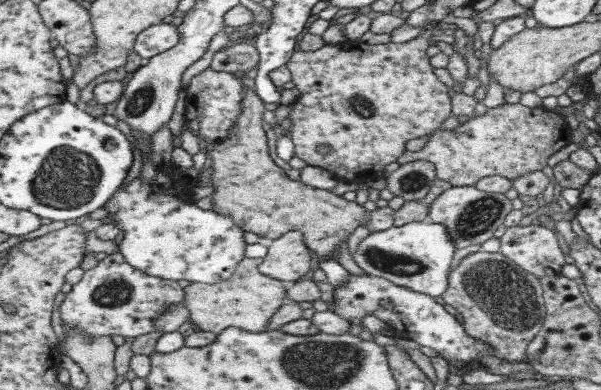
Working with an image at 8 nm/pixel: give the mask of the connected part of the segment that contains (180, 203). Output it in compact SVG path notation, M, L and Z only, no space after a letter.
M158 166L157 175L148 182L140 176L133 179L126 187L118 188L114 196L105 204L107 216L112 216L113 223L124 231L124 241L121 252L124 260L134 268L158 276L164 280L189 280L191 283L219 284L228 280L240 260L244 258L244 229L234 223L234 219L226 213L204 210L196 205L190 196L190 186L186 187L186 175L173 166Z

